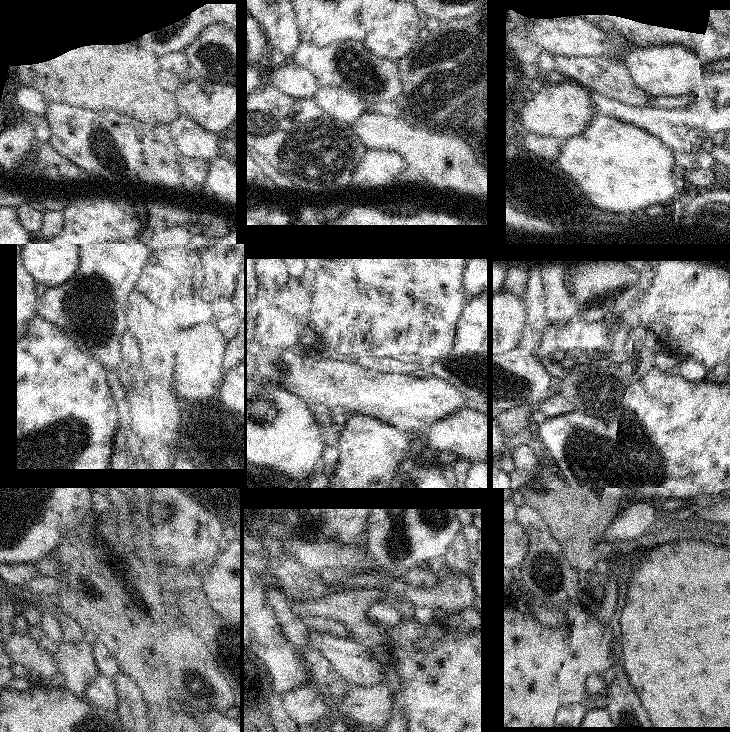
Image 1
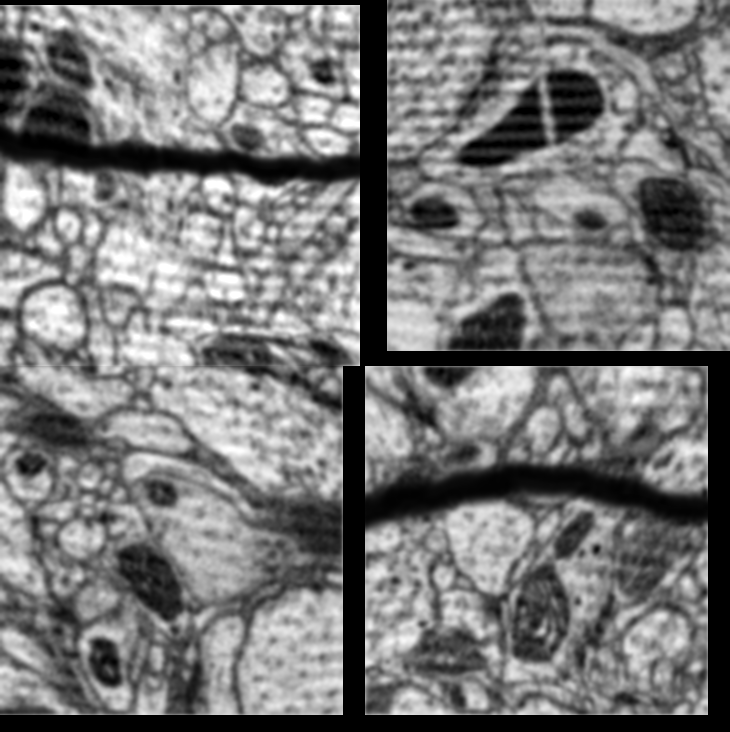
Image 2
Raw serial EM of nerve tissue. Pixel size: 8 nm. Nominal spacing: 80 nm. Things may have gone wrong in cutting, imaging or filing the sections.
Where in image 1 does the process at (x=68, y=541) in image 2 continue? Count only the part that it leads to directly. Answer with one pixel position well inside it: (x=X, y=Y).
(x=510, y=545)

